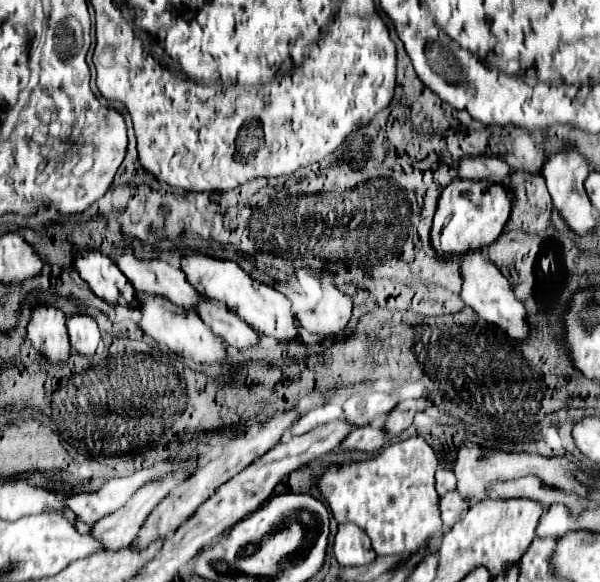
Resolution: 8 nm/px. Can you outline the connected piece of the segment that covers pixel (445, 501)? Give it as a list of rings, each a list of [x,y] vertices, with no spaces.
[[[457,490],[447,492],[445,496],[439,498],[439,512],[441,512],[441,520],[445,520],[445,526],[451,528],[451,524],[455,524],[455,520],[459,518],[461,512],[467,512],[467,508],[473,502],[467,502],[459,496]]]

